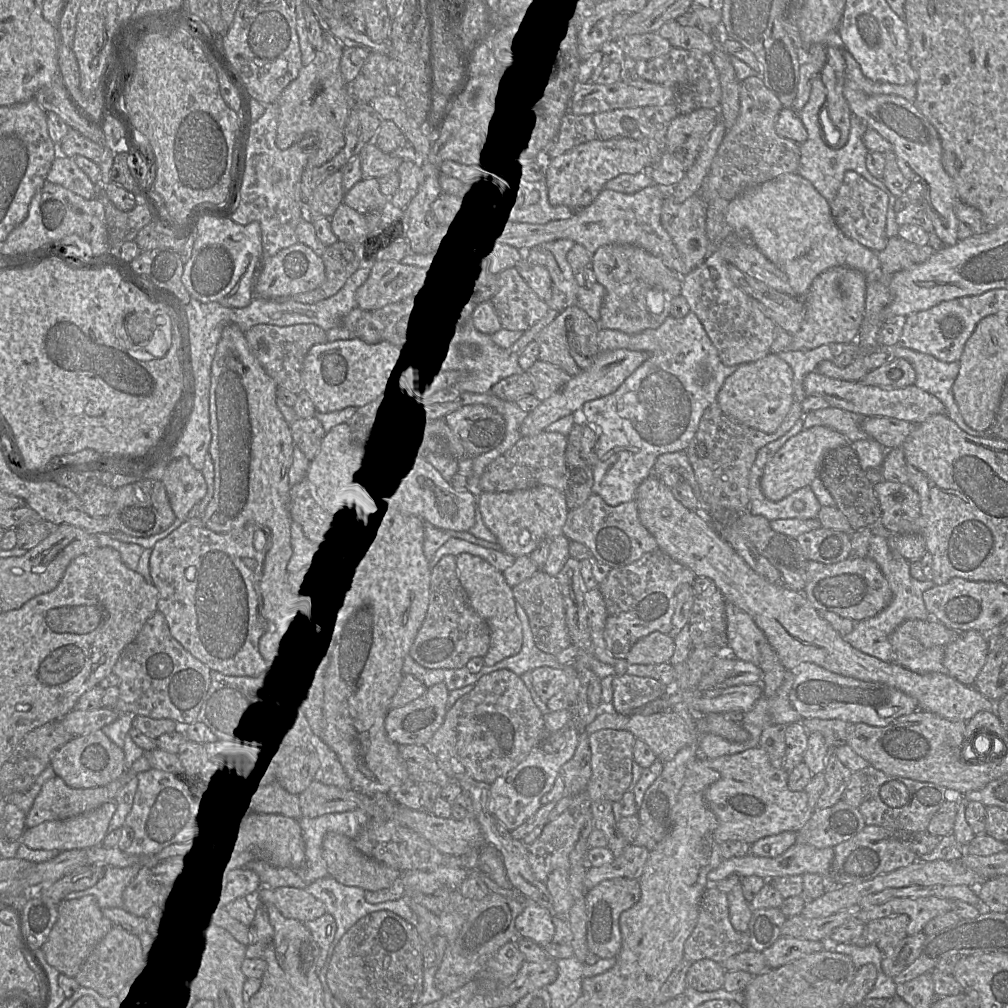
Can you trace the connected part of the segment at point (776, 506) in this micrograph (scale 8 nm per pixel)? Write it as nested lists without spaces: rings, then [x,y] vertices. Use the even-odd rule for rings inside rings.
[[[801,417],[795,425],[782,437],[779,439],[768,443],[766,446],[762,447],[756,456],[756,459],[752,465],[750,471],[750,482],[749,482],[749,511],[753,515],[760,515],[765,517],[770,521],[771,528],[779,533],[785,534],[792,538],[797,538],[801,534],[818,529],[822,527],[820,520],[818,519],[819,511],[822,507],[816,495],[814,494],[811,486],[805,486],[801,489],[796,490],[786,498],[773,502],[767,499],[761,490],[761,478],[764,473],[766,464],[770,459],[776,454],[776,452],[793,436],[798,434],[803,430],[804,418]],[[796,500],[801,500],[804,502],[805,507],[803,510],[795,510],[794,502]]]

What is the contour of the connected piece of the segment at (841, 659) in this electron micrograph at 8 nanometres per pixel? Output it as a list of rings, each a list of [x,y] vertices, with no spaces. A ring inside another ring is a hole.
[[[654,474],[639,485],[634,500],[637,503],[640,521],[654,536],[658,548],[676,562],[691,569],[696,577],[712,579],[723,594],[726,603],[734,604],[752,617],[787,670],[795,672],[801,663],[811,662],[842,676],[866,682],[879,682],[914,698],[918,703],[919,710],[931,712],[950,721],[968,722],[980,711],[995,710],[995,702],[982,695],[974,686],[964,685],[947,673],[916,673],[897,663],[884,662],[853,647],[823,618],[822,614],[813,607],[802,592],[789,589],[784,584],[770,583],[751,569],[720,535],[710,520],[707,520],[700,512],[686,508],[674,497],[671,488],[667,487]]]

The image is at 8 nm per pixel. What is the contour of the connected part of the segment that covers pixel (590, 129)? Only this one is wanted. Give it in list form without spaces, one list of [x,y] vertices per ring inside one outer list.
[[[570,113],[562,124],[559,136],[549,148],[550,155],[555,159],[566,151],[597,138],[593,115]]]

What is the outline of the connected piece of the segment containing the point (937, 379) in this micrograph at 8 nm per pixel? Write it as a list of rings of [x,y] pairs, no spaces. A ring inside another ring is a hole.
[[[899,345],[888,346],[896,358],[904,358],[914,368],[914,385],[937,397],[946,407],[947,416],[970,436],[995,438],[991,430],[976,431],[964,421],[953,396],[953,384],[959,372],[959,361],[944,362],[932,355]]]

